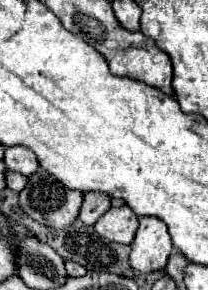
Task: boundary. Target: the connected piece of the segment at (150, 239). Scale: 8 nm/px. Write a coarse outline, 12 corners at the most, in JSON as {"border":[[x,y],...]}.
{"border":[[139,218],[129,266],[163,270],[173,246],[165,222]]}

